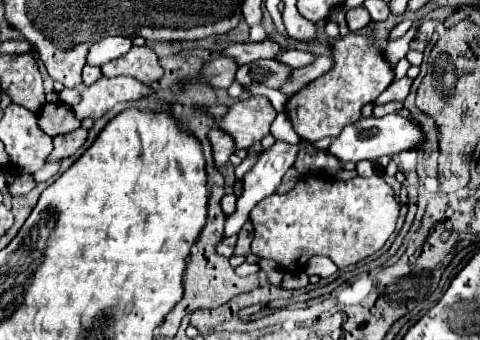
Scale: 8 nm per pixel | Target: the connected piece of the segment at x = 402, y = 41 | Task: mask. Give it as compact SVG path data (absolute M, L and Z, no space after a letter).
M414 22L412 28L402 38L398 38L398 40L394 40L394 42L388 44L388 48L386 48L386 60L388 60L388 64L392 68L398 64L400 58L404 58L408 54L408 44L416 36L416 30L418 30L418 22Z

